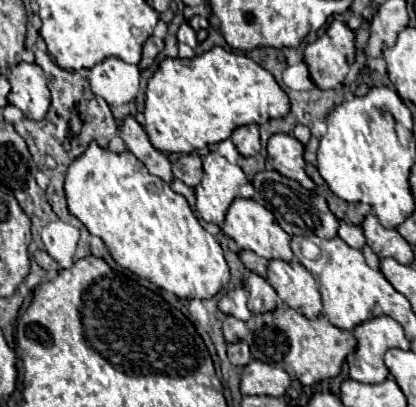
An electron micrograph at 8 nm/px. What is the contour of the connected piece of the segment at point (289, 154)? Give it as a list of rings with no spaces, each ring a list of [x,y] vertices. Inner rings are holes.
[[[275,134],[267,144],[267,162],[283,176],[297,180],[303,188],[315,190],[313,180],[305,174],[303,144],[291,134]]]

